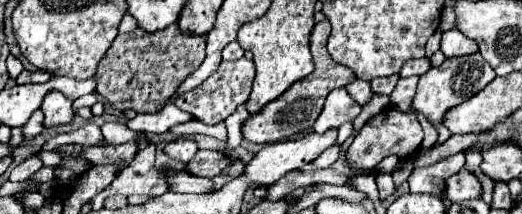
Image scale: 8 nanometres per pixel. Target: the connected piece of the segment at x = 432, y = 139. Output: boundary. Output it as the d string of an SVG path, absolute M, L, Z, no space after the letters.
M415 111L415 115L417 115L424 131L424 138L421 146L424 149L429 149L435 145L438 139L438 133L434 126L419 111Z

